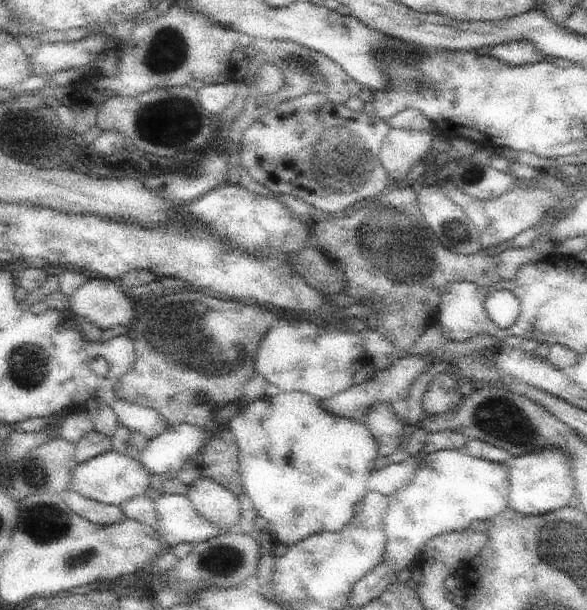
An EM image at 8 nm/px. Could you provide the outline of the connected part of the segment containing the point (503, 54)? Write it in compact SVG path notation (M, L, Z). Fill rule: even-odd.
M524 40L495 45L492 47L490 55L500 59L501 62L515 66L533 64L547 59L547 55L541 49L533 46L532 42Z

